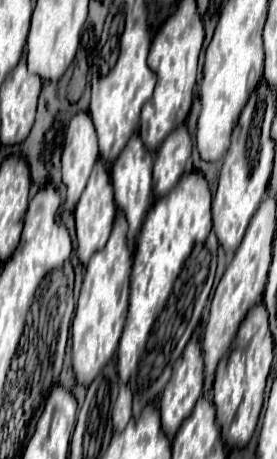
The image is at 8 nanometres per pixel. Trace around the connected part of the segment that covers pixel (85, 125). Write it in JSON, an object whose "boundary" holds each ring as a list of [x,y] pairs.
{"boundary":[[[78,113],[72,117],[70,127],[64,139],[62,151],[62,181],[68,187],[66,205],[68,213],[74,213],[74,207],[88,183],[94,163],[98,161],[98,139],[96,129],[88,113]]]}

